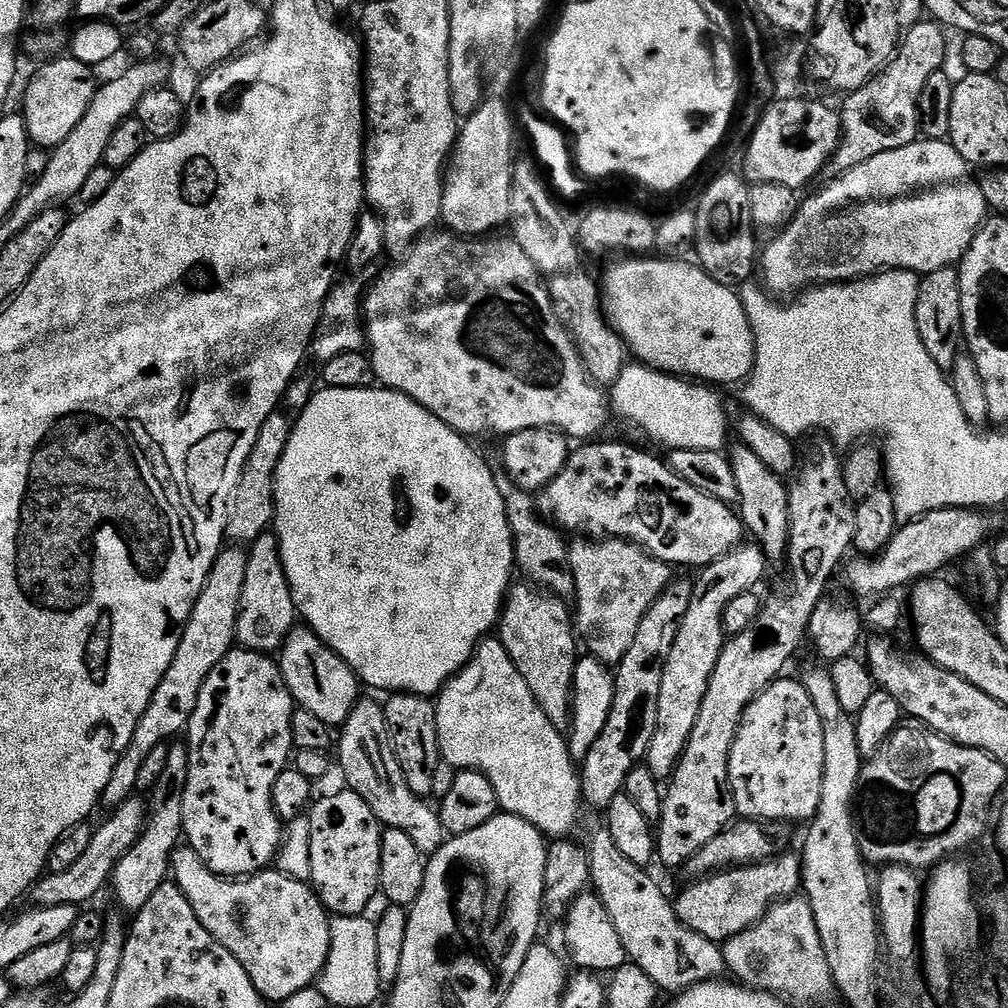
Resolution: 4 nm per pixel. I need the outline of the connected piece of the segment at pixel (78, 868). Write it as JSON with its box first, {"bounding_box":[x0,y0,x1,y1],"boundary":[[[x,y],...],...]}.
{"bounding_box":[38,794,150,906],"boundary":[[[133,794],[110,816],[112,817],[104,825],[101,823],[97,827],[94,838],[90,840],[90,846],[86,846],[86,854],[82,854],[82,858],[78,858],[74,866],[57,871],[55,873],[57,876],[49,875],[39,881],[38,889],[40,888],[41,901],[44,904],[84,906],[91,896],[98,895],[103,890],[104,883],[107,885],[111,881],[120,859],[136,845],[138,838],[144,832],[150,819],[150,804],[147,804],[140,794]]]}

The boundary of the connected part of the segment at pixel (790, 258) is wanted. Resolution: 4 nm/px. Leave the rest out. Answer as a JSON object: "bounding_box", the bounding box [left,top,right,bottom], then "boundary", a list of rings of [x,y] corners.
{"bounding_box":[762,138,989,298],"boundary":[[[917,138],[912,144],[907,144],[894,150],[886,150],[882,154],[874,154],[860,166],[854,166],[849,172],[843,172],[838,177],[829,179],[828,185],[821,192],[816,192],[812,197],[805,199],[800,205],[798,214],[792,221],[785,224],[783,229],[775,233],[776,236],[762,252],[762,272],[764,268],[764,280],[770,284],[774,291],[792,298],[801,290],[807,290],[816,285],[838,284],[845,280],[859,280],[866,276],[874,276],[877,272],[885,270],[909,270],[918,274],[927,274],[955,265],[963,261],[964,256],[971,249],[974,238],[985,220],[989,219],[988,200],[984,197],[984,188],[972,177],[969,161],[965,160],[962,153],[956,149],[955,143],[944,140],[924,140]]]}

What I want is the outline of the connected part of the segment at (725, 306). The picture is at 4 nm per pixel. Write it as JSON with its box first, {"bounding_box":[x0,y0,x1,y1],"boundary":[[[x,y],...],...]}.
{"bounding_box":[602,258,758,381],"boundary":[[[660,258],[664,260],[620,260],[608,273],[602,276],[602,296],[606,301],[607,307],[612,307],[612,316],[615,331],[619,332],[625,345],[629,349],[632,348],[637,352],[641,361],[647,362],[649,365],[655,366],[669,374],[683,373],[684,368],[684,352],[692,359],[692,364],[700,372],[724,372],[724,376],[728,380],[747,381],[748,377],[756,371],[758,367],[758,332],[754,327],[754,320],[748,317],[748,312],[744,309],[744,304],[740,301],[740,296],[732,288],[727,288],[723,284],[723,279],[717,278],[711,271],[703,272],[696,264],[687,264],[686,261],[680,260],[684,258]]]}

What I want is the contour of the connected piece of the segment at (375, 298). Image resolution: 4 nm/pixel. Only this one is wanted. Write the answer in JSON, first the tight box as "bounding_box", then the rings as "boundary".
{"bounding_box":[362,230,610,438],"boundary":[[[432,230],[427,234],[421,235],[419,239],[417,239],[415,243],[411,245],[413,248],[410,249],[409,252],[406,253],[405,256],[402,257],[401,260],[393,266],[393,268],[386,269],[385,272],[382,273],[381,276],[373,282],[373,284],[370,284],[370,287],[367,289],[364,303],[362,305],[362,315],[363,319],[366,321],[366,344],[370,349],[370,355],[372,358],[372,370],[375,379],[379,381],[383,387],[395,388],[397,391],[405,392],[408,396],[412,396],[421,404],[425,404],[427,408],[439,410],[441,413],[447,414],[450,417],[451,423],[455,425],[459,431],[467,434],[472,438],[477,438],[476,436],[482,435],[484,431],[497,432],[501,438],[504,438],[514,432],[521,432],[527,428],[555,428],[566,434],[569,434],[574,438],[575,436],[584,436],[580,438],[595,437],[592,435],[594,435],[595,432],[602,431],[603,428],[608,424],[608,408],[610,412],[609,393],[605,391],[603,387],[593,381],[590,373],[587,372],[587,367],[584,364],[583,356],[579,352],[579,347],[576,345],[576,339],[572,336],[572,331],[569,328],[569,321],[566,319],[565,313],[562,311],[560,305],[556,304],[554,298],[551,296],[551,292],[548,289],[547,279],[545,279],[544,273],[540,272],[538,266],[532,260],[532,256],[530,254],[526,254],[526,252],[519,246],[518,242],[508,234],[505,234],[505,236],[500,236],[502,234],[492,234],[487,238],[469,238],[467,236],[453,235],[453,233],[448,230],[441,230],[442,232],[436,231],[437,230]]]}

